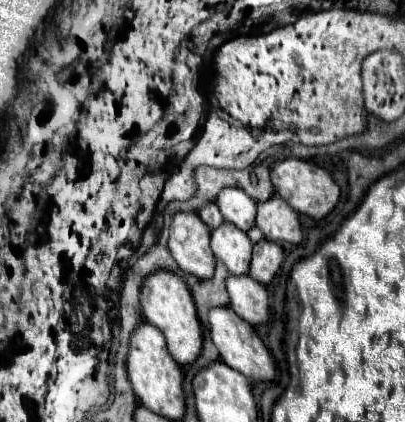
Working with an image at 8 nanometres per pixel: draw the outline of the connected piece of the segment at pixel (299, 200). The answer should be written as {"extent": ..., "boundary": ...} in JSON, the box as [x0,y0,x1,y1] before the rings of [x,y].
{"extent":[270,158,340,220],"boundary":[[[286,158],[286,160],[280,160],[272,166],[270,170],[270,180],[274,184],[274,190],[280,198],[284,198],[296,212],[302,212],[302,214],[308,214],[316,220],[324,218],[338,202],[340,198],[340,188],[334,184],[332,176],[316,166],[314,162],[310,160],[300,160],[300,158]]]}

